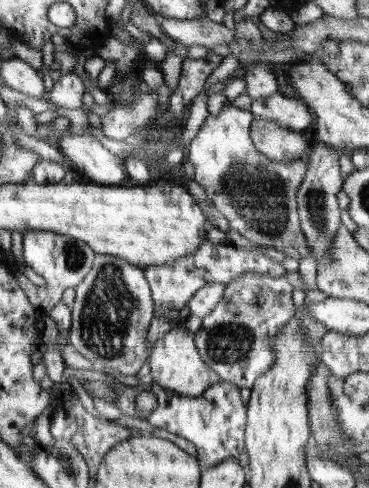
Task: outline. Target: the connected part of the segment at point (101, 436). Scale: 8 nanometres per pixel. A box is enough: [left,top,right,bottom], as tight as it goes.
[50,398,131,468]

